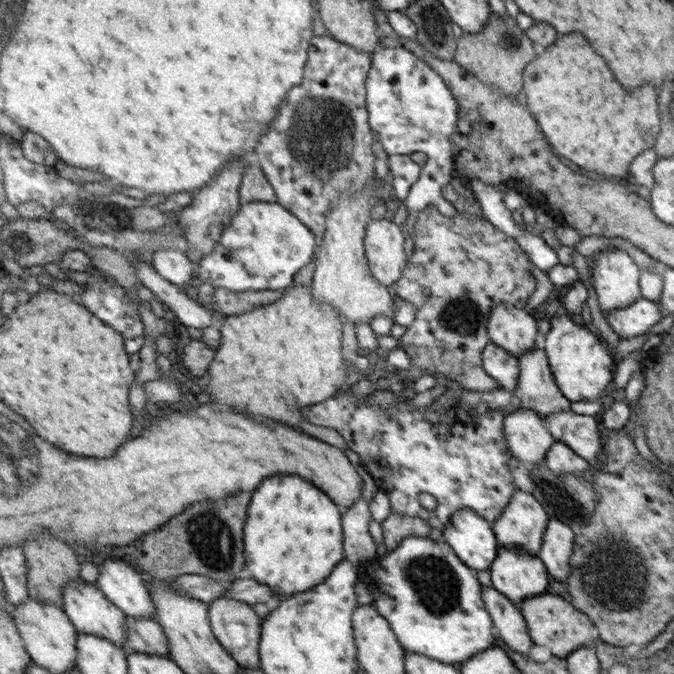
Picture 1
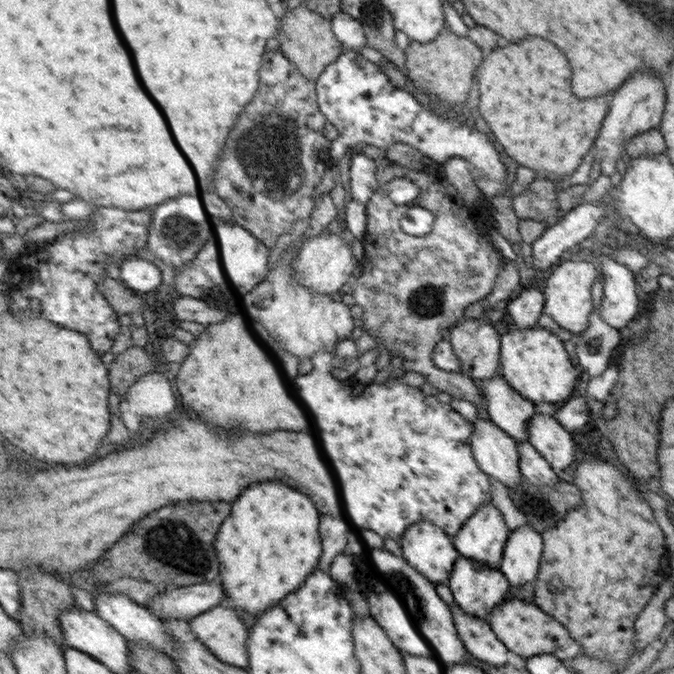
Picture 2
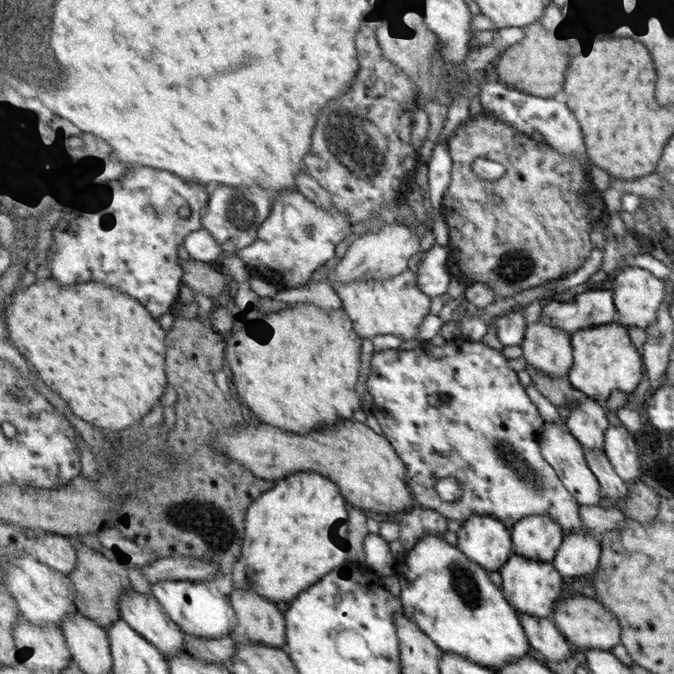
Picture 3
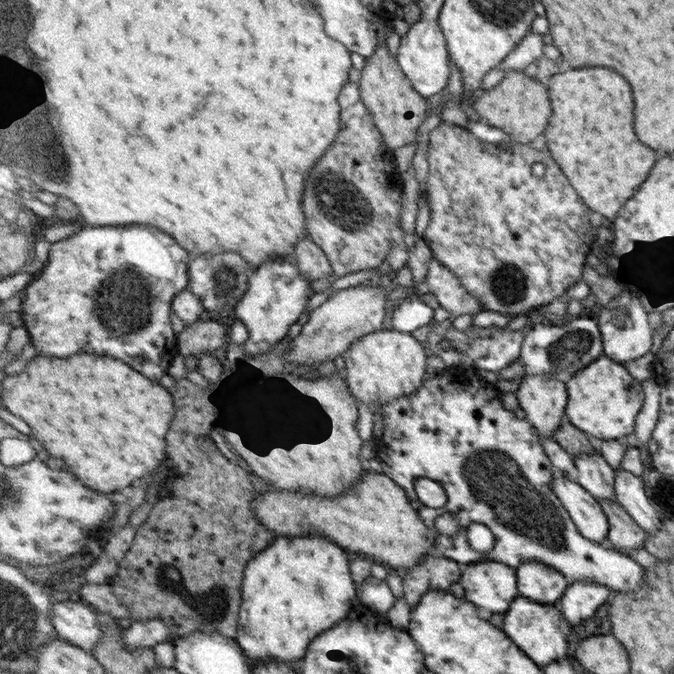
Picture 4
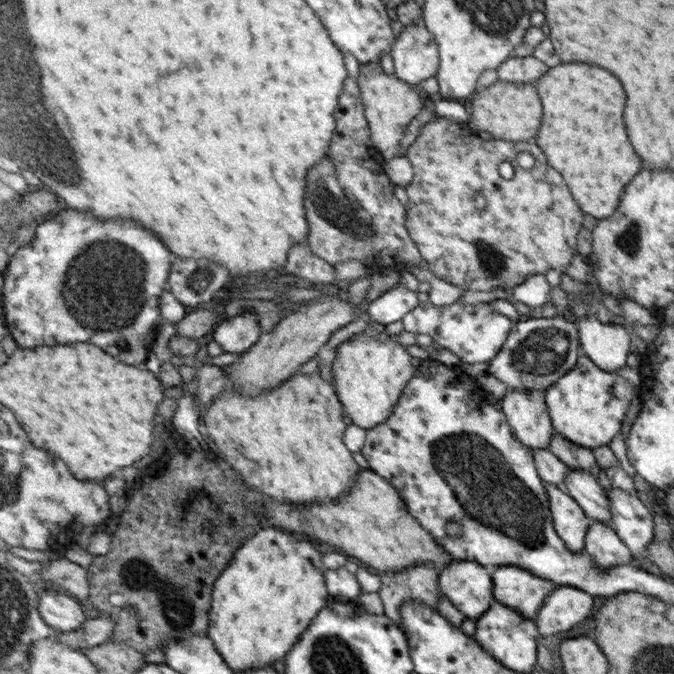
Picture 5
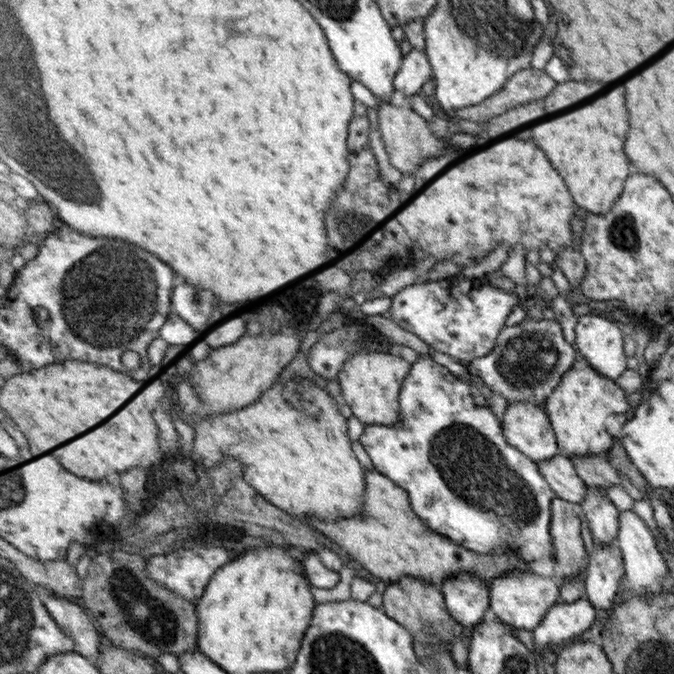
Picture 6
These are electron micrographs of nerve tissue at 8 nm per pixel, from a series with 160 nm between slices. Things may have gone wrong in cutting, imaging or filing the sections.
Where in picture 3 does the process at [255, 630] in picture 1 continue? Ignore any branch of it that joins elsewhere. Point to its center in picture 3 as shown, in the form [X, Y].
[258, 621]

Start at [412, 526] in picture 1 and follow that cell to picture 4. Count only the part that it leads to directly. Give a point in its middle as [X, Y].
[436, 572]

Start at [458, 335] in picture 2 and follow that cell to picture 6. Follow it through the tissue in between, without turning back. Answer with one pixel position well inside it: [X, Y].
[528, 426]

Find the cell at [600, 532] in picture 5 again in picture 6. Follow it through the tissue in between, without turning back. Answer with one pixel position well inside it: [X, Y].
[606, 565]

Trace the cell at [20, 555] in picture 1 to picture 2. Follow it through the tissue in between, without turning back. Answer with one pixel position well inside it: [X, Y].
[5, 584]

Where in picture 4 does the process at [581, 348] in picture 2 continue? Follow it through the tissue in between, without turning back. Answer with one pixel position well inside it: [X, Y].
[647, 420]

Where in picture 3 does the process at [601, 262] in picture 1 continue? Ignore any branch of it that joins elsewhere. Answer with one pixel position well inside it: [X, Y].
[638, 293]

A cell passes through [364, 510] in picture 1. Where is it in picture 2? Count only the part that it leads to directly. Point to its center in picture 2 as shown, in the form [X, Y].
[335, 528]

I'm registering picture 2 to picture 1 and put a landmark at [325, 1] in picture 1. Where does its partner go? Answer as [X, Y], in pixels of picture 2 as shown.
[271, 2]

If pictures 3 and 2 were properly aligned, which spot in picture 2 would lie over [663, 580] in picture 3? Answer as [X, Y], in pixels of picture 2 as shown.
[610, 589]

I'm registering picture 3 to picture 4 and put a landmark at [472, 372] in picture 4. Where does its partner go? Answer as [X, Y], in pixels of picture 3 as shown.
[480, 339]

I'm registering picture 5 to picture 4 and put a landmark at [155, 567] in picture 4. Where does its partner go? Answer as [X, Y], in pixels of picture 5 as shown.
[133, 551]

